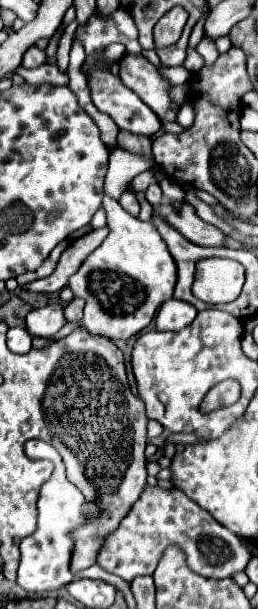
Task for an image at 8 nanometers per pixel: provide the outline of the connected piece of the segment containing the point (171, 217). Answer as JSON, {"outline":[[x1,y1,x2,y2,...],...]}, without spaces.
{"outline":[[159,205,155,207,155,211,161,213,181,235,185,235,195,245,221,247,227,239,227,235,221,229,201,221,191,205,185,205,181,211,171,209,171,205]]}

